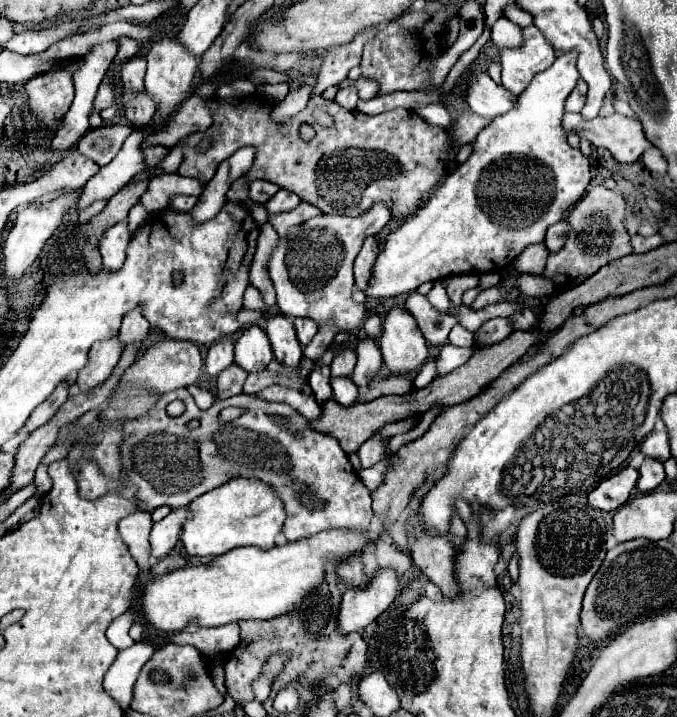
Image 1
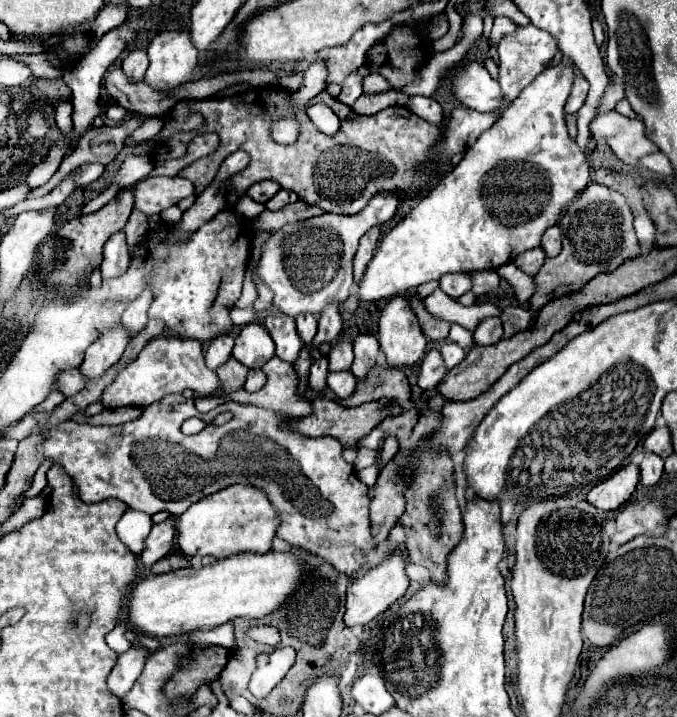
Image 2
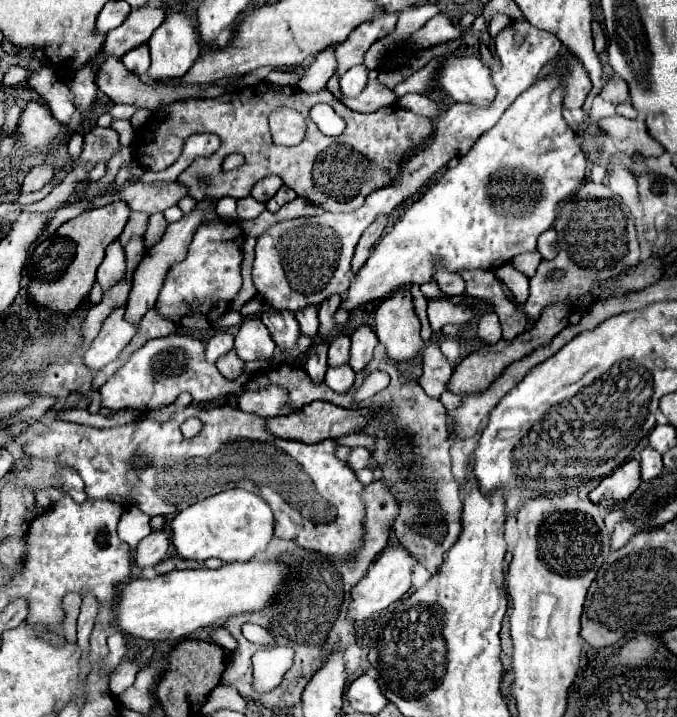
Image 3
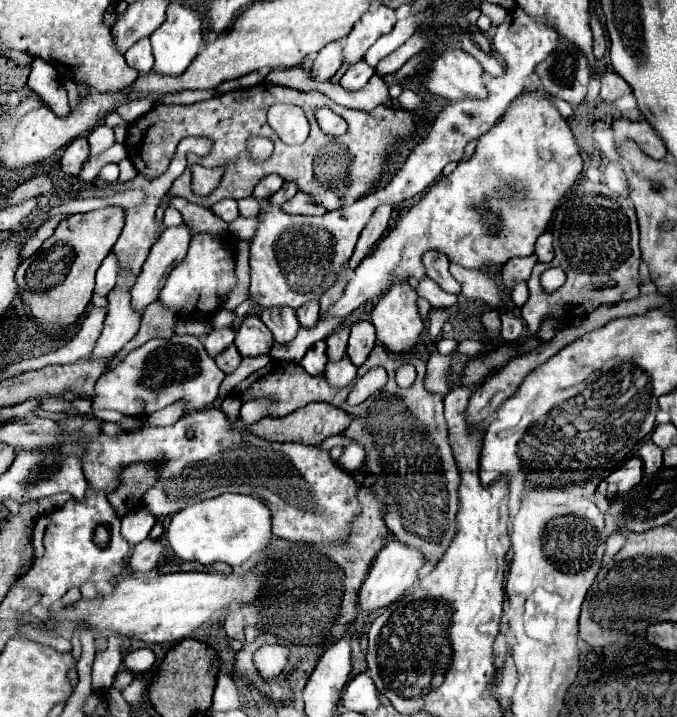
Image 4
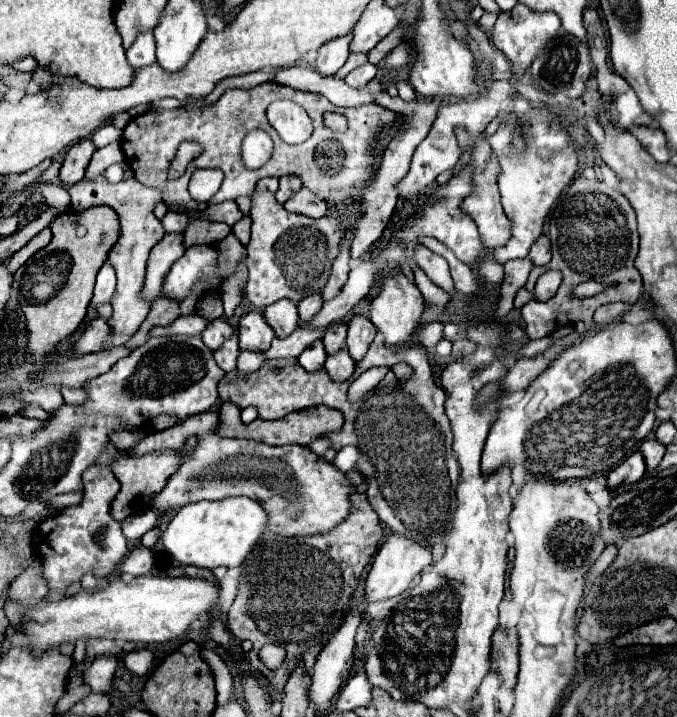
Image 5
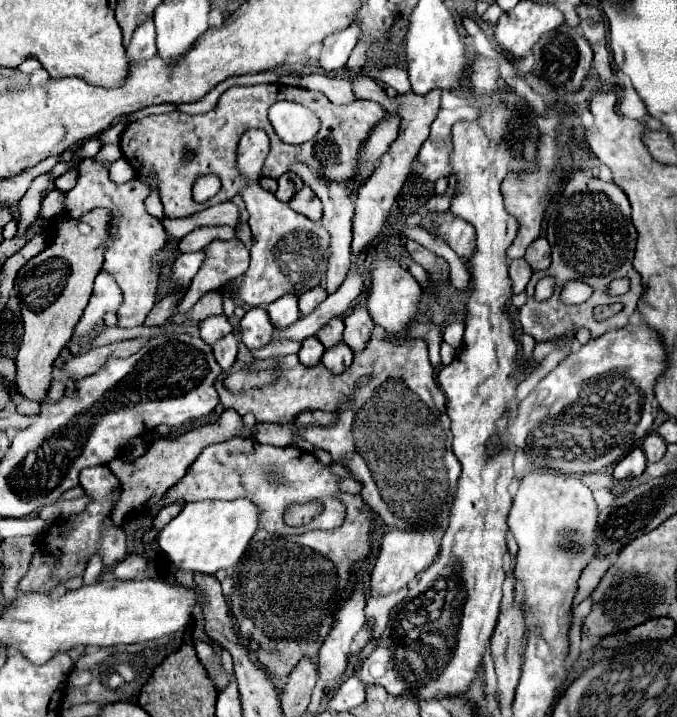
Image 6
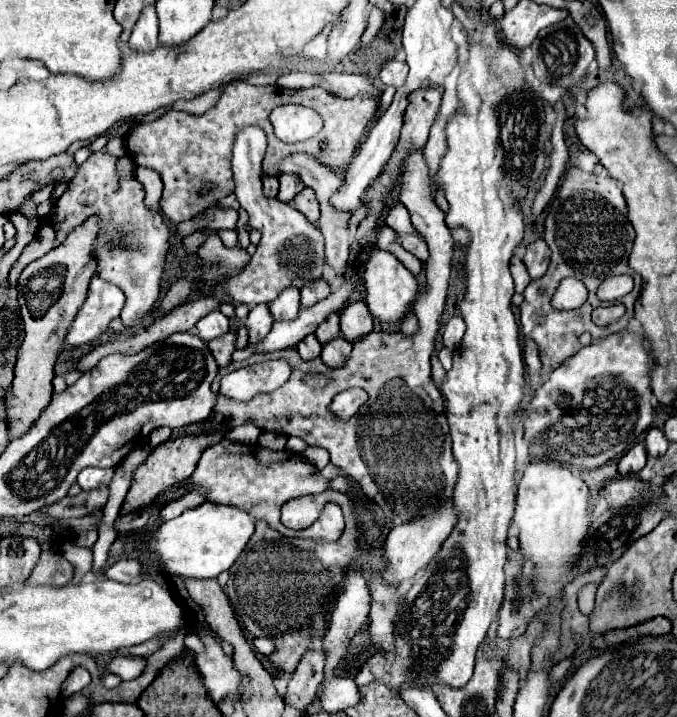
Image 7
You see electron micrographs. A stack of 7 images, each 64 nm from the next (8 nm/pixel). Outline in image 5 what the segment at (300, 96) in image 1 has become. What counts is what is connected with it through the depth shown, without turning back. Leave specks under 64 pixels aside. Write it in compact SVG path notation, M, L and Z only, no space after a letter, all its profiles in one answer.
M348 32L346 36L340 36L340 38L328 40L326 44L322 44L320 50L318 50L316 70L322 76L334 76L344 66L344 62L348 60L348 54L350 54L348 44L350 42L352 42L352 32Z

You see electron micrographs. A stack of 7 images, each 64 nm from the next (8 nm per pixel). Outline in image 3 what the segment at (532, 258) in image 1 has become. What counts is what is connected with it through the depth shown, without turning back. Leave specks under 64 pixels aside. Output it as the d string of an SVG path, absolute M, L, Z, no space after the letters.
M528 252L528 254L516 256L514 260L510 260L510 264L512 264L518 272L522 272L524 276L532 278L534 272L536 272L536 268L538 268L538 264L540 264L540 260L542 260L542 256L540 256L538 252Z

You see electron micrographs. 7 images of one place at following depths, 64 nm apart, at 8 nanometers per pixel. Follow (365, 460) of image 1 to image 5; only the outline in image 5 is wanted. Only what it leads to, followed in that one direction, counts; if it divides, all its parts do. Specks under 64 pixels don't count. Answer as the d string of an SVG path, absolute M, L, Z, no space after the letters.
M346 446L346 448L342 448L342 450L336 454L336 458L334 458L334 462L332 462L332 464L334 464L338 470L348 472L348 470L352 470L352 468L354 468L354 464L356 464L358 456L360 456L358 448L354 448L354 446Z

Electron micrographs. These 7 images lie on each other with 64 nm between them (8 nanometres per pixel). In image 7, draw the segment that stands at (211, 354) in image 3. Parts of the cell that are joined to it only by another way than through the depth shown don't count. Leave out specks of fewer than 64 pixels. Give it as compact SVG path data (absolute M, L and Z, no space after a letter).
M212 310L208 316L200 318L200 322L196 324L196 328L198 328L198 336L204 342L208 342L208 340L218 338L224 332L228 332L228 318L220 310Z

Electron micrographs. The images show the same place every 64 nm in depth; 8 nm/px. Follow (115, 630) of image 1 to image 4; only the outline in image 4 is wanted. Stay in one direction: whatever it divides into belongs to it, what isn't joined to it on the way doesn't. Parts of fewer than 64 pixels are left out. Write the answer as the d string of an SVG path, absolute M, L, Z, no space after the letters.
M110 636L108 648L103 652L97 652L92 666L92 688L95 691L109 690L116 673L122 664L122 652L120 652L120 638Z

